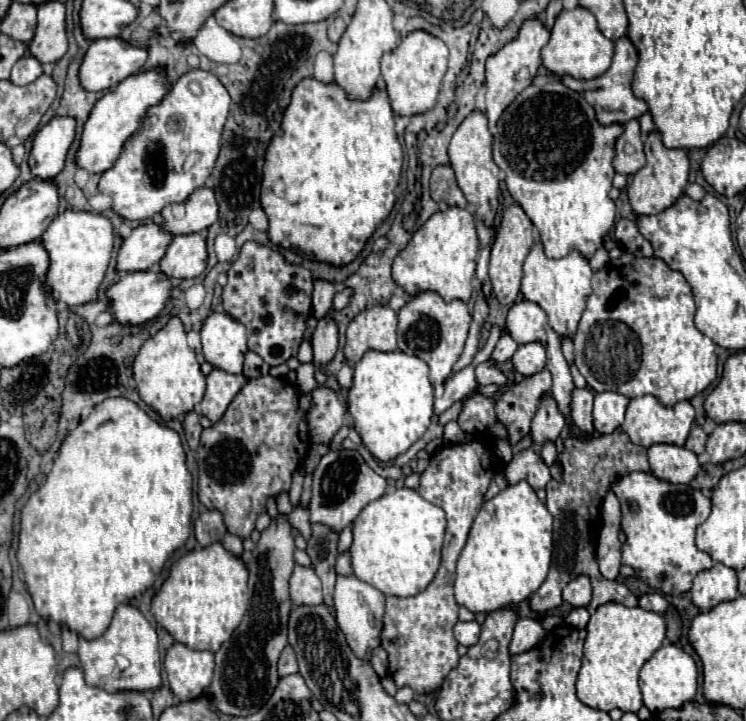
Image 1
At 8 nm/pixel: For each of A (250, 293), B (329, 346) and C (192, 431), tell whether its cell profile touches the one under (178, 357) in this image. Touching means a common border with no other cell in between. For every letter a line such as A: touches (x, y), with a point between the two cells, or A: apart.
A: apart
B: apart
C: touches (188, 411)

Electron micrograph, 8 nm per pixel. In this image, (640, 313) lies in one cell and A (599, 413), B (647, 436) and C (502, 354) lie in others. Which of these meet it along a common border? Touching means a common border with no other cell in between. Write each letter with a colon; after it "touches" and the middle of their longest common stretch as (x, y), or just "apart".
A: touches (613, 391)
B: touches (659, 401)
C: apart

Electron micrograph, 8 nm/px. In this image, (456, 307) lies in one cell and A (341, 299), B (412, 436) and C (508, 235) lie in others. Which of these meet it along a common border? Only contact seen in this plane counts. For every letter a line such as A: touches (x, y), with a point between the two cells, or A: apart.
A: apart
B: touches (422, 359)
C: apart

